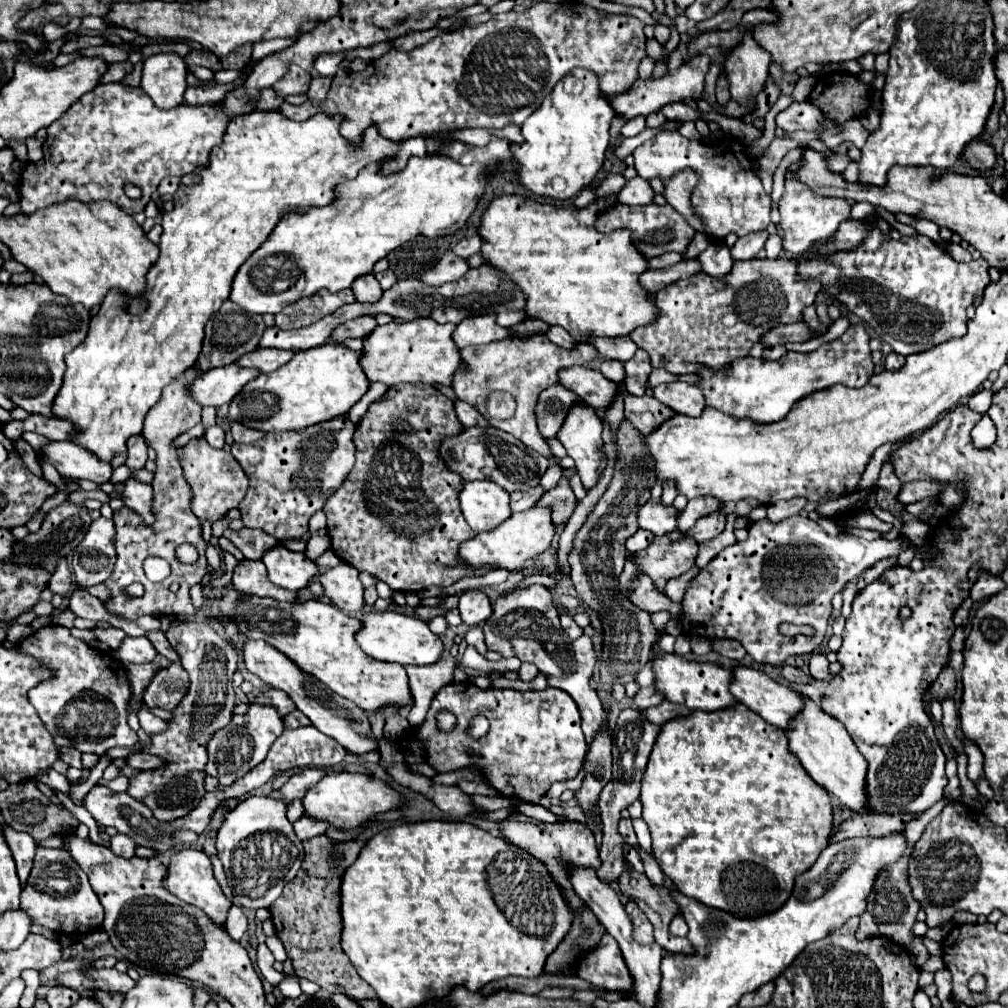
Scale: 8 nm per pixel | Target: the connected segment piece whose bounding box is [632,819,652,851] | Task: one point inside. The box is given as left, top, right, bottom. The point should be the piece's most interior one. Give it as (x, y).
(640, 827)

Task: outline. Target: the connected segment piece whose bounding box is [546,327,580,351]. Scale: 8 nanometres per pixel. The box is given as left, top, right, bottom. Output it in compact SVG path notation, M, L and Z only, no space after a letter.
M550 327L550 331L546 333L546 337L552 343L556 343L558 347L566 349L566 351L572 351L572 349L576 349L580 345L580 341L576 341L574 337L570 337L570 333L566 333L566 329L562 329L562 327Z

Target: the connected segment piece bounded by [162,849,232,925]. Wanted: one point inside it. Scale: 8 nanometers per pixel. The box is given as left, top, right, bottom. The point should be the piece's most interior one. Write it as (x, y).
(190, 878)

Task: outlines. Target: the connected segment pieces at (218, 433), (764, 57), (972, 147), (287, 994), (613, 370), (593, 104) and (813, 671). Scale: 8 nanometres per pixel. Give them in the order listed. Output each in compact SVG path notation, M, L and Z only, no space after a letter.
M220 425L210 427L210 429L204 433L204 439L210 443L210 447L222 449L222 447L224 447L224 431L222 431L222 427L220 427Z
M750 35L744 37L744 43L738 45L724 63L730 95L740 105L750 105L756 101L758 93L764 89L768 79L770 55L754 43Z
M970 143L966 149L964 149L964 159L976 167L976 169L990 169L996 161L996 155L994 155L994 149L988 145L988 143Z
M294 976L282 980L278 985L278 988L285 998L295 999L302 993L298 979Z
M602 361L602 365L600 365L600 371L610 379L610 381L614 381L614 383L618 383L620 379L622 379L622 367L618 367L620 363L618 361Z
M590 69L570 73L584 85L578 95L552 95L542 101L538 111L522 125L524 143L510 147L520 163L520 181L536 195L552 199L570 199L590 185L604 163L610 143L610 123L616 117L610 101L598 85L598 75Z
M812 655L808 661L810 667L810 675L818 681L826 681L830 679L830 671L828 671L828 659L824 655Z

